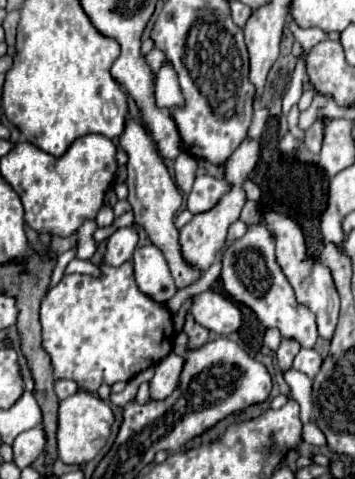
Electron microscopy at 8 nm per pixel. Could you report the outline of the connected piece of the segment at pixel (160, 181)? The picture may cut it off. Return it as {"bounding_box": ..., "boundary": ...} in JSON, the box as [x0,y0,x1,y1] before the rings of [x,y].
{"bounding_box":[122,120,202,290],"boundary":[[[128,120],[128,124],[126,124],[126,130],[122,134],[122,148],[128,154],[128,164],[126,164],[128,166],[128,180],[126,180],[126,184],[130,190],[128,202],[132,204],[132,210],[134,210],[134,222],[136,222],[136,226],[144,228],[150,242],[162,250],[162,254],[170,266],[172,278],[176,282],[176,288],[182,290],[182,288],[194,284],[202,276],[202,270],[198,270],[196,266],[192,266],[184,260],[182,248],[180,248],[180,230],[174,226],[174,216],[180,208],[182,196],[180,196],[168,168],[164,166],[160,154],[156,152],[152,138],[134,120]]]}

